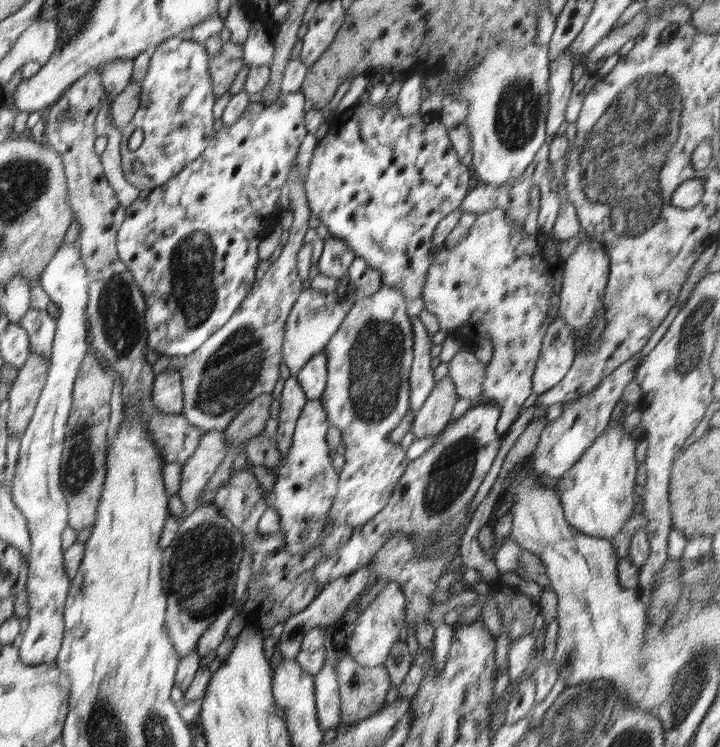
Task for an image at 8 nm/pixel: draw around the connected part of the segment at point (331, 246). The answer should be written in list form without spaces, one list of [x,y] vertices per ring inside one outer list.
[[[328,234],[324,239],[323,251],[317,262],[319,273],[332,278],[343,278],[347,276],[355,257],[355,252],[342,239]]]

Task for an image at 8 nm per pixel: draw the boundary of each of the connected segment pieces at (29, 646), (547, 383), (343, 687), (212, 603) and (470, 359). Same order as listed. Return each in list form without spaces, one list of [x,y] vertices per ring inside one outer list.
[[[67,244],[58,249],[41,272],[39,283],[61,313],[57,318],[47,379],[33,417],[21,436],[15,477],[11,480],[9,491],[14,505],[26,519],[30,536],[31,553],[28,556],[29,572],[25,586],[30,608],[29,623],[18,647],[19,659],[29,665],[44,664],[57,658],[64,636],[63,612],[71,583],[64,569],[62,550],[62,536],[69,522],[68,506],[59,485],[59,474],[73,386],[82,359],[91,351],[85,313],[89,302],[89,280],[79,245]]]
[[[558,316],[545,332],[540,354],[535,364],[532,388],[536,394],[542,394],[558,384],[571,368],[576,351],[575,333]]]
[[[346,655],[337,666],[339,693],[341,696],[341,726],[357,725],[361,720],[376,714],[383,706],[390,690],[390,677],[384,664],[362,666]]]
[[[214,505],[201,506],[181,521],[176,537],[162,553],[162,586],[167,594],[167,607],[164,626],[174,649],[181,659],[196,652],[200,636],[219,617],[219,614],[233,604],[235,575],[243,556],[243,534],[238,532],[230,520],[220,515]]]
[[[460,349],[454,358],[447,362],[448,376],[453,380],[459,398],[473,401],[482,392],[482,381],[485,379],[487,362],[482,362],[474,352]]]

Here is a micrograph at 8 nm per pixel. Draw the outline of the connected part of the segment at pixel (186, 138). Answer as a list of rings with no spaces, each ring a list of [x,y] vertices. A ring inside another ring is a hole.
[[[180,34],[152,49],[148,71],[141,81],[138,108],[121,131],[121,168],[132,186],[148,190],[162,186],[198,159],[216,133],[212,128],[212,106],[216,97],[212,91],[208,62],[210,54],[204,44],[184,40]],[[136,130],[142,130],[143,142],[138,150],[130,152],[128,140]],[[136,161],[142,163],[140,172],[134,170]]]

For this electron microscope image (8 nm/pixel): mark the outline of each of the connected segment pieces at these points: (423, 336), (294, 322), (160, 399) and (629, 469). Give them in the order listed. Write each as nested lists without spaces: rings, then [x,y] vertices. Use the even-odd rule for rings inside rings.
[[[418,319],[411,321],[414,335],[413,363],[409,374],[409,414],[415,416],[424,401],[428,398],[430,391],[434,388],[435,378],[432,369],[432,356],[430,348],[431,337],[426,328]]]
[[[312,287],[303,289],[300,292],[297,302],[287,316],[284,331],[284,342],[282,347],[283,362],[288,366],[291,377],[298,377],[300,369],[315,354],[322,352],[326,343],[332,338],[332,335],[338,330],[338,326],[342,324],[346,312],[344,314],[322,314],[326,309],[325,291],[316,290]]]
[[[166,368],[155,376],[151,401],[163,413],[180,415],[183,405],[183,388],[178,371]]]
[[[624,417],[614,425],[608,424],[578,462],[559,478],[558,496],[564,519],[584,535],[612,540],[634,514],[634,486],[639,465],[634,450],[638,440],[632,439],[632,433],[620,429],[622,420]]]

